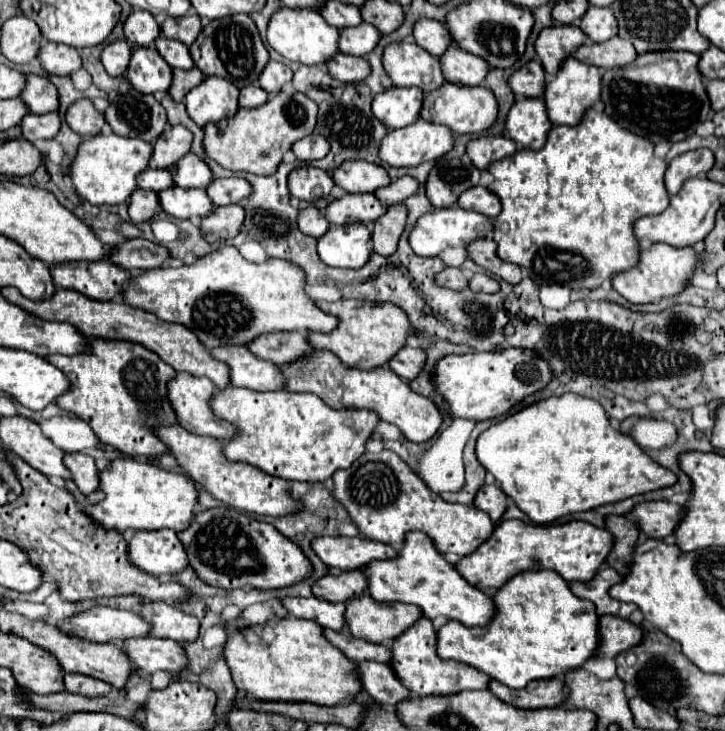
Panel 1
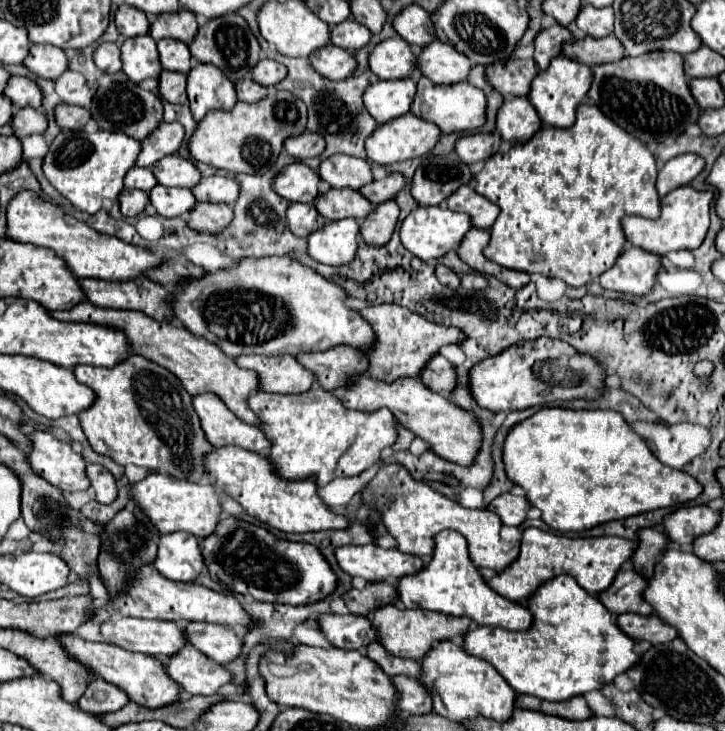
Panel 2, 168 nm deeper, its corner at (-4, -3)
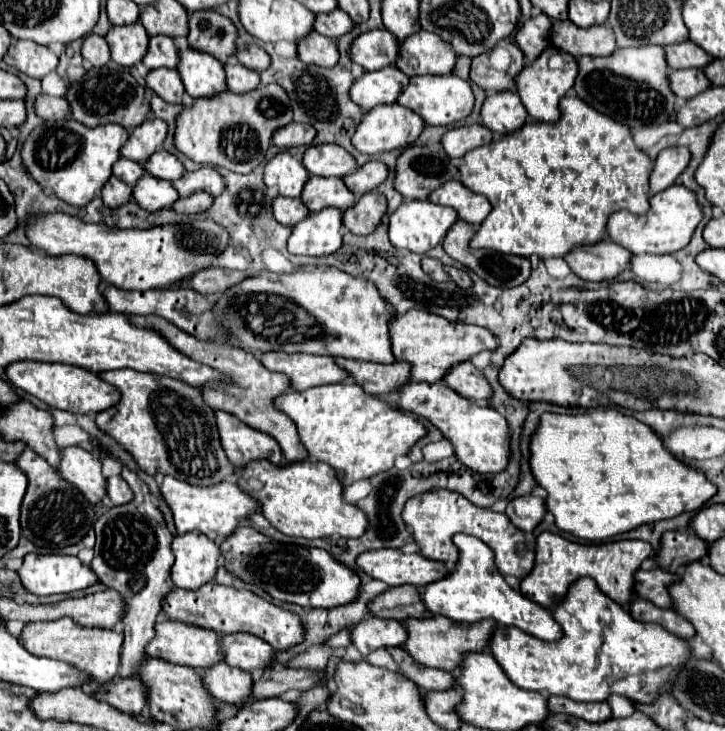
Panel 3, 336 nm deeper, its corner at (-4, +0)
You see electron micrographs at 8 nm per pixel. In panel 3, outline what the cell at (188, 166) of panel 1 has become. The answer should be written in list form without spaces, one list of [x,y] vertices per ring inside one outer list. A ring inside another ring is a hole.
[[[165,149],[155,151],[155,155],[151,155],[151,157],[143,163],[143,167],[145,167],[145,171],[147,171],[149,175],[153,175],[153,177],[157,177],[157,179],[165,179],[165,181],[177,181],[177,179],[181,179],[183,173],[185,173],[183,163],[181,163],[175,155],[167,153]]]

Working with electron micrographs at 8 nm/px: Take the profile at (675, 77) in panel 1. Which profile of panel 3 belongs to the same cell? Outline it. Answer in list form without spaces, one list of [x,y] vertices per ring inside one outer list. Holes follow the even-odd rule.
[[[659,45],[617,49],[609,57],[581,57],[579,75],[573,89],[593,109],[627,127],[667,123],[677,111],[677,97],[669,85],[665,49]]]

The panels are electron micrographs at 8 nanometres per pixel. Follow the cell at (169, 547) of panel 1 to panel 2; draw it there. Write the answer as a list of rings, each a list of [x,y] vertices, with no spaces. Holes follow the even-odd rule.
[[[185,532],[163,534],[159,538],[159,554],[153,566],[169,580],[195,582],[205,568],[199,540]]]

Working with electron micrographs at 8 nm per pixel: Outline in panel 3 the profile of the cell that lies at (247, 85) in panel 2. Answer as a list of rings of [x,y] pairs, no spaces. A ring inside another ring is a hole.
[[[233,63],[233,65],[225,67],[225,73],[227,73],[227,87],[229,87],[229,91],[233,91],[233,93],[253,91],[253,89],[257,89],[259,83],[261,83],[259,73],[249,71],[249,69],[243,67],[241,63]]]

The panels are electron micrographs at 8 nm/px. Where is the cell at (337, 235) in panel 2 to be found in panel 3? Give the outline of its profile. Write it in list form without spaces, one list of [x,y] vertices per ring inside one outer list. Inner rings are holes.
[[[323,209],[311,213],[293,227],[289,237],[289,253],[325,257],[343,245],[343,213],[339,209]]]

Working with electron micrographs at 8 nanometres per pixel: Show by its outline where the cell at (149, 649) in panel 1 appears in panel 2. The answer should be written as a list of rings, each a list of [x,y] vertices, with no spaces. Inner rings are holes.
[[[191,644],[167,662],[167,674],[193,696],[217,694],[221,686],[233,680],[233,674],[227,668],[213,662]]]

